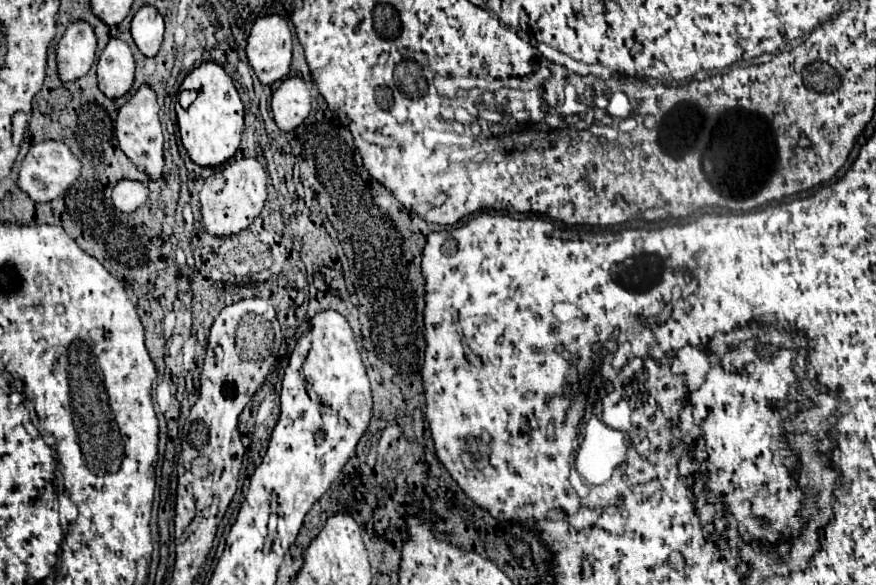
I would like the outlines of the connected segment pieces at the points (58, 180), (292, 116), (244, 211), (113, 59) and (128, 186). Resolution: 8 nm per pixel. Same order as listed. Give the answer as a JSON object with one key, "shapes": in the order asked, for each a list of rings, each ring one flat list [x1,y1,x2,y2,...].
{"shapes":[[[42,141,30,147,26,153,16,185,20,191,24,191,32,201,36,203,48,203,56,197,64,195,64,191,72,185,72,181,80,173,80,161,70,153,70,149,62,141]],[[298,77,284,79,272,95,272,115,282,131,294,131,310,113,310,91]],[[250,157,234,159,226,163,222,171,212,173,200,191,200,215,202,215,202,231,214,237,236,235,244,231,262,211,266,201,266,171,264,167]],[[110,39,98,59,96,75,98,87,106,97,116,99,128,93,134,81,134,57,130,47,120,39]],[[122,179,116,183,112,191,112,201,116,209,124,213,132,213,138,207,142,207,148,201,148,185,144,181,132,181,132,179]]]}

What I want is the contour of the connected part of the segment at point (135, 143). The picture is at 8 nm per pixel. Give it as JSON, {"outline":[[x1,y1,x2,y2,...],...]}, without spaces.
{"outline":[[142,85,120,109,116,117,116,137,120,143,120,149,128,155,128,159,142,169,146,175,158,179,164,169,164,157,162,157,162,127,158,119,158,103,156,93,150,85]]}

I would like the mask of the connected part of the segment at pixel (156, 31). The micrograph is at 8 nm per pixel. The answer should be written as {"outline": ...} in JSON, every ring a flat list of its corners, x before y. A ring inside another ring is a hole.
{"outline":[[144,5,136,11,132,19,132,39,136,47,146,55,154,57,162,45,164,35,164,19,156,7]]}

